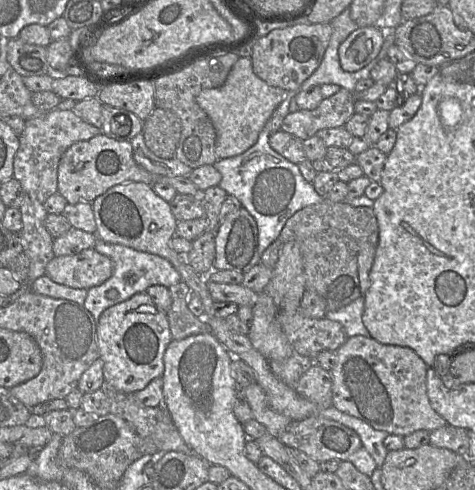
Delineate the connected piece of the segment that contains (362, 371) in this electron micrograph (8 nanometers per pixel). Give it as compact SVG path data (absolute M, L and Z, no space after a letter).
M353 336L337 351L337 363L331 369L332 406L350 416L358 418L375 430L405 437L418 430L434 431L447 425L430 405L426 391L426 365L410 348L385 345L371 337Z

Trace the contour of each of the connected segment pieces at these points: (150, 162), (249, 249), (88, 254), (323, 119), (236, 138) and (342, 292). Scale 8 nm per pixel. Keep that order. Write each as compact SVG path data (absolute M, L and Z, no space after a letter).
M142 133L137 134L130 140L132 145L133 158L135 162L148 172L159 177L186 176L193 169L179 160L162 159L153 154L146 146Z
M242 206L229 213L215 231L213 270L242 274L260 262L255 219Z
M88 248L75 254L54 256L46 266L45 275L58 284L88 290L105 282L113 271L109 257Z
M341 88L334 95L324 98L313 110L288 113L281 130L306 140L317 131L326 128L342 127L354 112L355 93Z
M240 57L224 84L201 91L196 102L211 120L216 132L215 155L218 159L237 156L253 146L259 133L285 99L287 91L268 85L253 71L249 57Z
M323 198L321 202L295 212L284 224L278 239L283 243L298 243L304 268L305 289L317 293L324 301L327 311L337 311L357 298L364 298L370 287L369 274L379 241L377 218L371 207L356 207L346 201L332 202Z

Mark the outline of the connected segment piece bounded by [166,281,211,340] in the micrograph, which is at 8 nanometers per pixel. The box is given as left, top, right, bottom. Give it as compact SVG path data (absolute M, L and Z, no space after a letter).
M182 281L170 286L172 303L166 313L173 340L182 340L189 336L209 333L210 326L204 320L197 318L188 307L190 288Z

